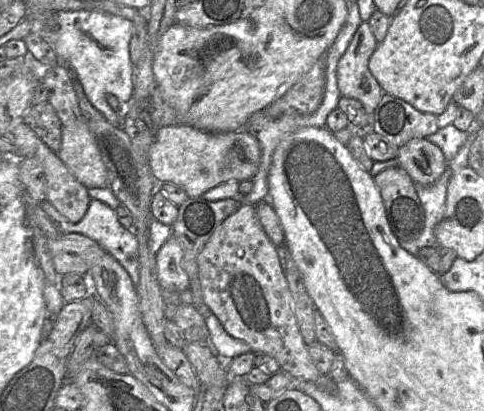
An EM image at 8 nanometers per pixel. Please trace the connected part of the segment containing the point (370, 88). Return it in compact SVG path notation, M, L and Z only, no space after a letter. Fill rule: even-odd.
M362 22L337 65L340 95L361 102L368 116L374 116L375 109L384 95L368 68L369 59L377 45L369 23Z

